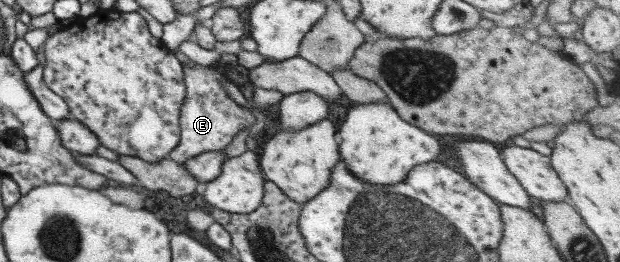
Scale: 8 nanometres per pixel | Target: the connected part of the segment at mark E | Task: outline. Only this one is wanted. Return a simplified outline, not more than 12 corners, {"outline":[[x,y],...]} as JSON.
{"outline":[[219,62],[182,64],[177,164],[224,149],[255,118],[217,80]]}

